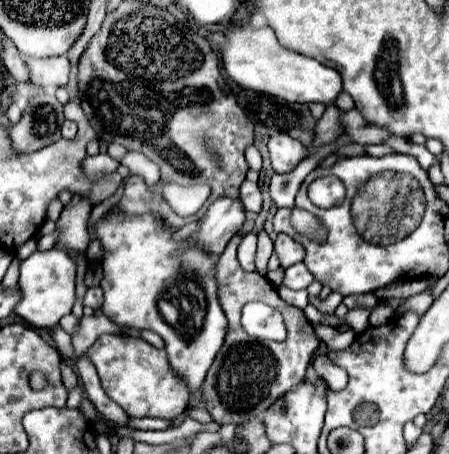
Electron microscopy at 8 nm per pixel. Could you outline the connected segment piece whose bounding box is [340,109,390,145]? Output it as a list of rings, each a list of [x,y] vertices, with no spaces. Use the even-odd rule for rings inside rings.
[[[358,109],[342,113],[340,115],[340,125],[342,125],[342,133],[348,135],[348,137],[352,137],[352,141],[360,143],[360,145],[382,143],[386,137],[390,137],[390,133],[386,129],[366,123]]]

